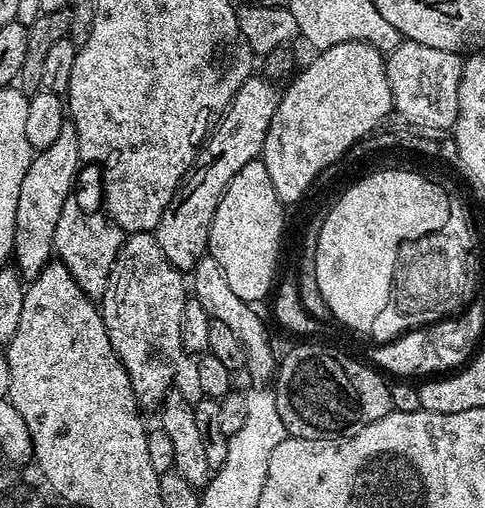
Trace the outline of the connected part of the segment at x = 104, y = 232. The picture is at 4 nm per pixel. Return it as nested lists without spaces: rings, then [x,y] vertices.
[[[73,197],[62,205],[62,217],[58,217],[58,229],[54,229],[54,245],[52,246],[55,258],[66,269],[82,289],[82,293],[93,297],[103,295],[110,269],[114,269],[114,261],[124,244],[126,233],[107,214],[87,215],[80,208],[79,198]]]

